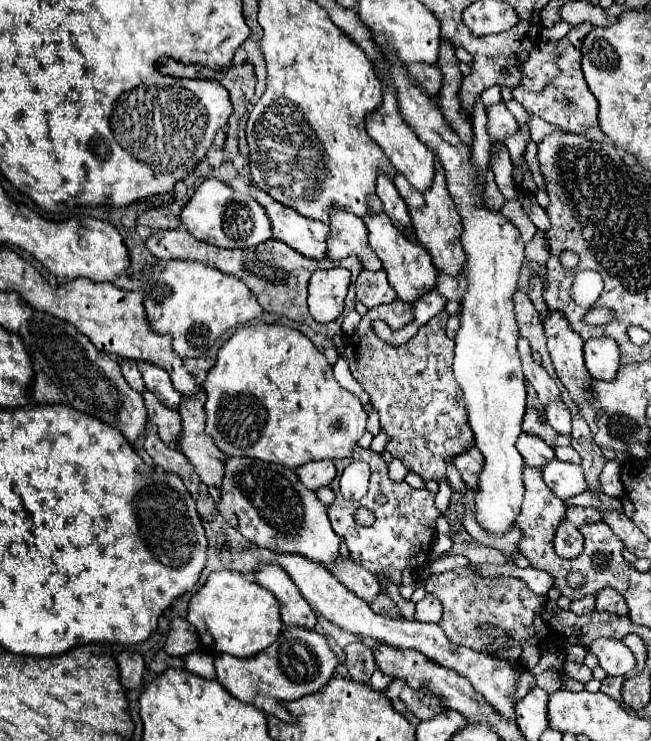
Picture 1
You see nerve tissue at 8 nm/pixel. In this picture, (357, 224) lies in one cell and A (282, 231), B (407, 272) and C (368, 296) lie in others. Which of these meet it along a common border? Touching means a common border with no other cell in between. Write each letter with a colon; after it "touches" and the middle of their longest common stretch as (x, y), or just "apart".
A: touches (327, 241)
B: touches (371, 244)
C: touches (372, 270)

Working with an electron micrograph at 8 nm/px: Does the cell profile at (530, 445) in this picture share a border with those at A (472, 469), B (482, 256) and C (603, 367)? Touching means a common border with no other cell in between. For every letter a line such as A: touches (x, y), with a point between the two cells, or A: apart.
A: apart
B: touches (519, 451)
C: apart

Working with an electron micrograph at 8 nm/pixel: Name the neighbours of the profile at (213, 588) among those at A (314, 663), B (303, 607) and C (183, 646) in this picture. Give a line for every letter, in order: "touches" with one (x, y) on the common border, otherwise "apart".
A: touches (255, 654)
B: touches (275, 597)
C: touches (196, 630)

